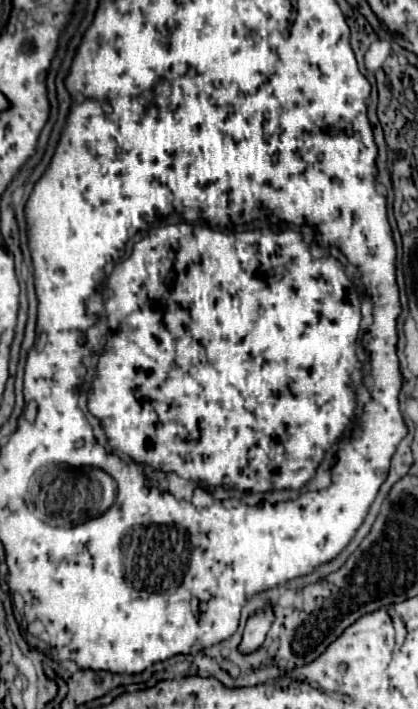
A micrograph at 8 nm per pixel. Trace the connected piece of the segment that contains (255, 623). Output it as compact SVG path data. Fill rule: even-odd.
M263 610L261 614L255 614L247 620L247 626L245 626L245 632L243 632L243 640L239 644L239 652L241 654L253 654L261 648L261 644L265 642L265 636L267 636L267 630L273 622L273 614L271 610Z

